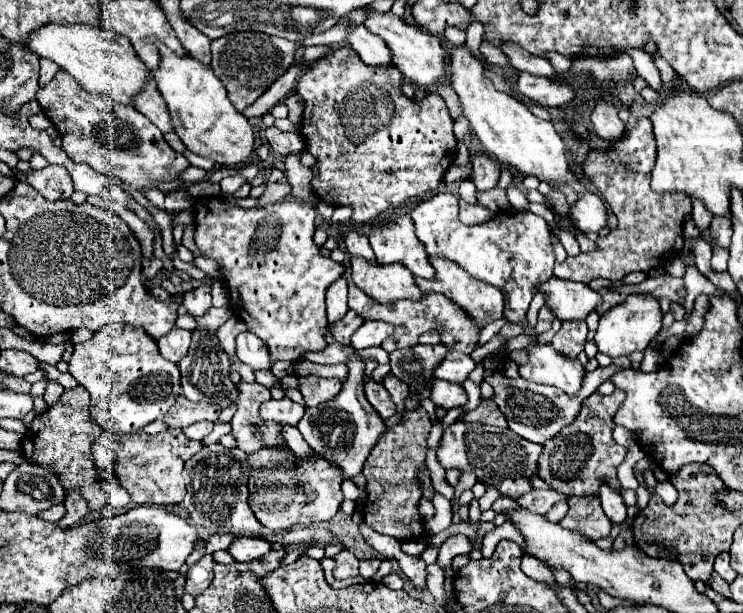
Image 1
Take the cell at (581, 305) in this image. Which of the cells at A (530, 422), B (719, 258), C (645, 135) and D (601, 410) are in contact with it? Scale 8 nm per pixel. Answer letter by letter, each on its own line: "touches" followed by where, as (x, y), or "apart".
A: apart
B: apart
C: touches (570, 279)
D: apart

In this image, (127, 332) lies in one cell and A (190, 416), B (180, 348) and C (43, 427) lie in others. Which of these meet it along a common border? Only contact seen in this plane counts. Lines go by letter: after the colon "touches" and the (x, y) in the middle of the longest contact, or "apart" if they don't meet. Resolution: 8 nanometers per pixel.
A: touches (171, 406)
B: touches (163, 356)
C: touches (89, 406)

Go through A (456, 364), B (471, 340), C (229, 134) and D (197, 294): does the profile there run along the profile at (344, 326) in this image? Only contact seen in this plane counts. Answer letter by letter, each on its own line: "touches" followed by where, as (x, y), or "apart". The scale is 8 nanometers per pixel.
A: apart
B: touches (356, 313)
C: apart
D: apart

